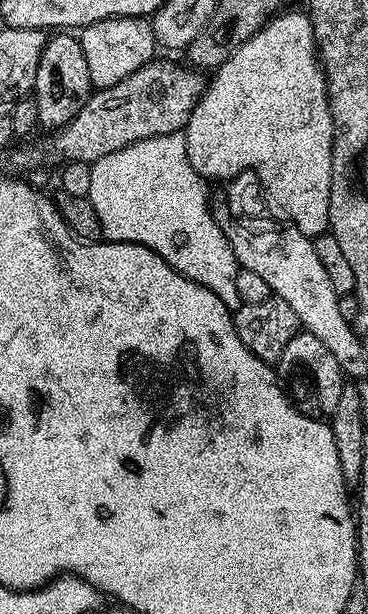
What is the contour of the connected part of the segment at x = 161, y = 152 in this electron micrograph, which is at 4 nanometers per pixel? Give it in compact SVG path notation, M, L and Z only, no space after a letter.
M185 134L161 135L136 141L91 163L90 172L92 189L88 198L92 209L96 209L96 217L100 217L103 240L144 245L160 253L160 257L164 257L164 261L168 261L168 265L172 265L172 269L184 277L204 285L204 289L212 289L212 293L224 301L231 313L242 306L240 292L236 289L236 275L240 268L232 253L232 245L228 245L228 237L224 237L220 225L214 220L212 198L206 192L207 180L198 175L188 161Z

